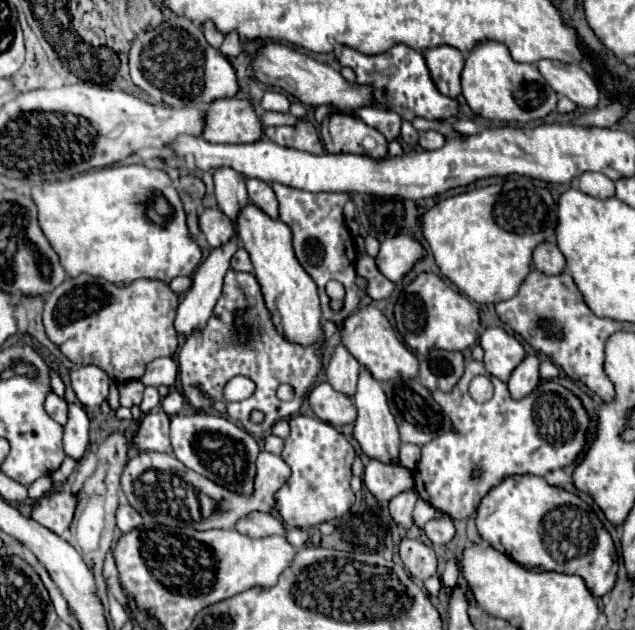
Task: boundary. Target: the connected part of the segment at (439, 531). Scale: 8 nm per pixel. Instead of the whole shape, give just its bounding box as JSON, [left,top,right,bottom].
[424,513,454,543]

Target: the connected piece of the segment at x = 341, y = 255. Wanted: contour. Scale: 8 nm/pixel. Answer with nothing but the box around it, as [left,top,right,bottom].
[270,183,368,323]

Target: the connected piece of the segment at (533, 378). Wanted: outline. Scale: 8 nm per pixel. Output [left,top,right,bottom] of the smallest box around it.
[508,355,540,399]

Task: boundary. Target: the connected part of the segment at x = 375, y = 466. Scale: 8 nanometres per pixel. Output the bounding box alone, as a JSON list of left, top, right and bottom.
[364,461,412,501]

